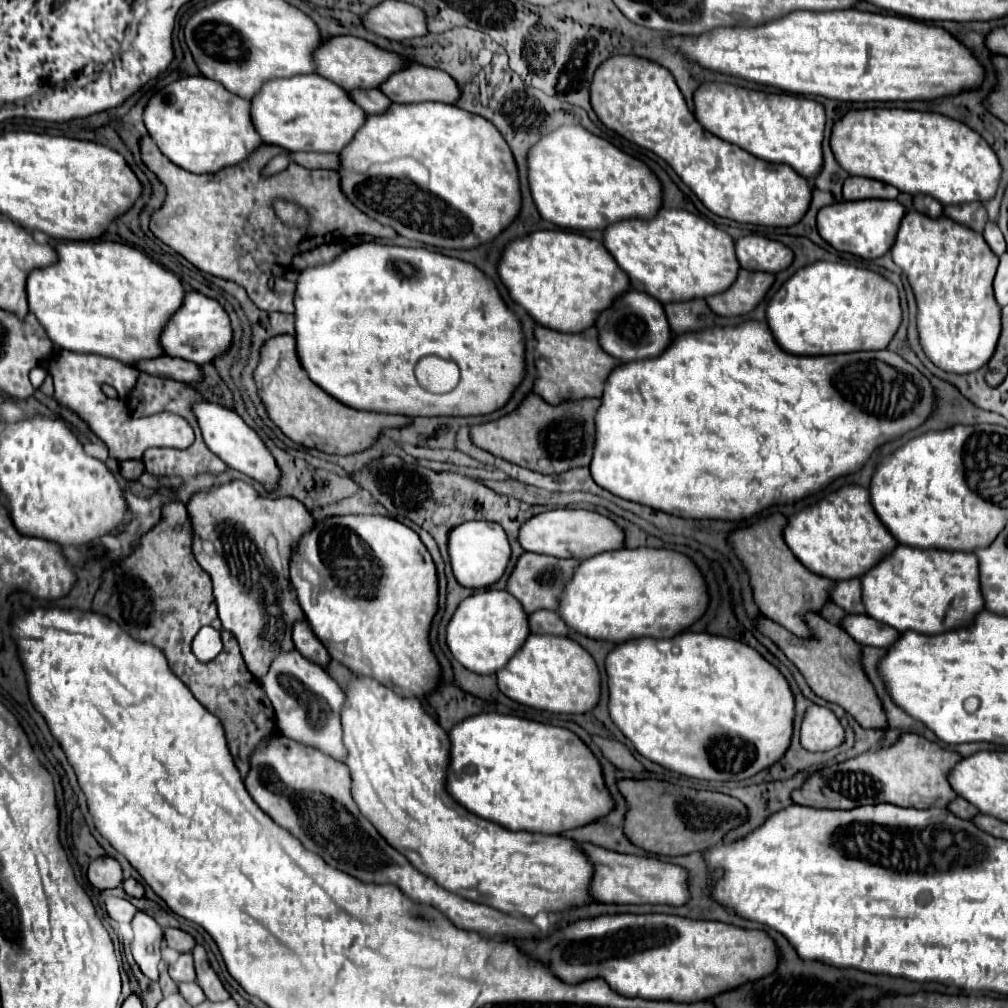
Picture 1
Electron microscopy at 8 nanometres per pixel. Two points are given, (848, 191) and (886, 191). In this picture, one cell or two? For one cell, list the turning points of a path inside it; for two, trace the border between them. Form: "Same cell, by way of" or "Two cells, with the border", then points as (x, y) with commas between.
Same cell, by way of (861, 195)

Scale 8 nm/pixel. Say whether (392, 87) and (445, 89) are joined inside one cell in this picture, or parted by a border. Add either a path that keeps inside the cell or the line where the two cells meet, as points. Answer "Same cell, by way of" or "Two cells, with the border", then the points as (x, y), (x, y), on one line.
Same cell, by way of (440, 91)

